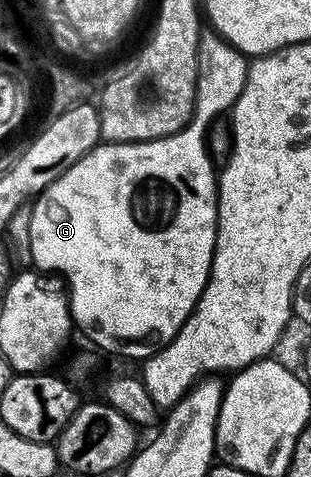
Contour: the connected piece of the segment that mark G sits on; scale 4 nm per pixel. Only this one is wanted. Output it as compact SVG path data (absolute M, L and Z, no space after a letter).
M211 29L201 30L198 49L196 50L198 65L196 66L196 108L187 127L178 133L167 135L165 139L149 139L146 143L110 143L101 142L93 151L86 153L77 163L70 165L62 177L58 177L44 191L36 196L32 204L30 217L30 249L31 262L41 272L55 273L62 277L70 296L71 316L77 328L84 330L104 351L113 351L116 355L129 355L132 359L143 361L155 351L163 347L175 337L178 329L188 320L190 312L196 308L202 289L208 280L208 272L212 269L212 255L216 251L216 204L218 202L218 175L212 167L214 160L209 154L207 133L213 122L219 120L234 104L246 85L249 56L244 55L234 45L230 45Z

